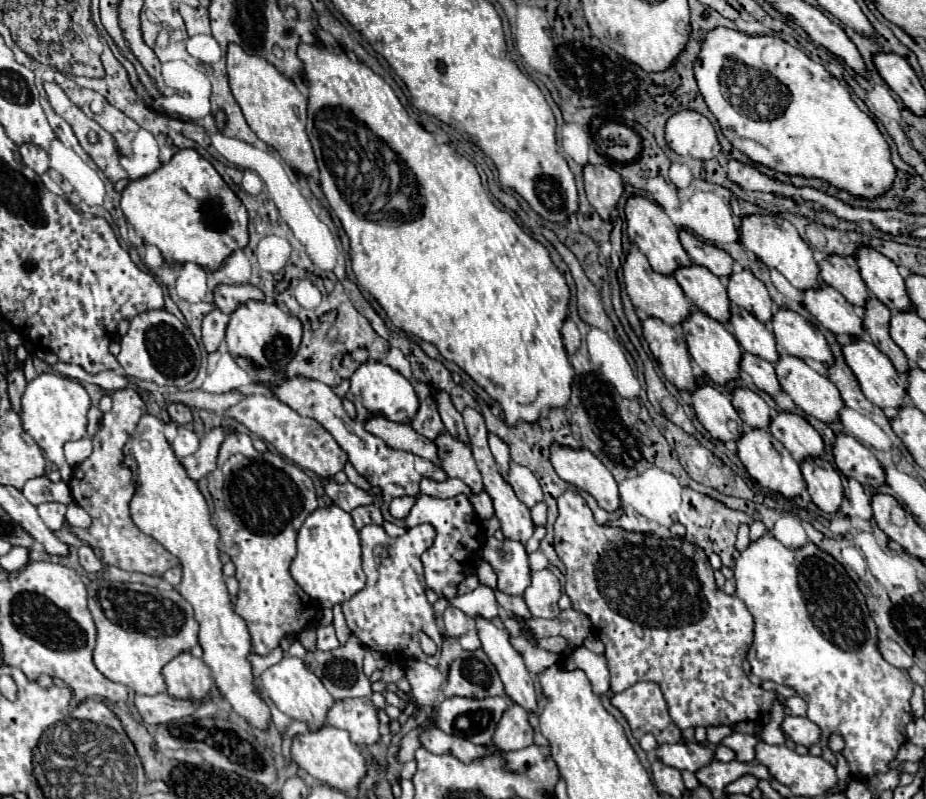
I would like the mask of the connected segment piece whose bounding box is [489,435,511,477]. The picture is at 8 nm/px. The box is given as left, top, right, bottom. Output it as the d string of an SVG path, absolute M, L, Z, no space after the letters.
M489 435L489 447L491 447L491 453L499 465L499 471L501 475L505 477L507 471L509 471L509 445L505 445L503 439L499 439L497 435Z

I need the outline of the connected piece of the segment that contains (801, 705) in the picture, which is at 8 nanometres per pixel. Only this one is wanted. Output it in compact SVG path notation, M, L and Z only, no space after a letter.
M789 697L785 703L785 715L807 715L807 703L801 697Z

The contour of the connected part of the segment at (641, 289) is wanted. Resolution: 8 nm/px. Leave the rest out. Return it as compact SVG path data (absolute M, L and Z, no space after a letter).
M631 249L627 253L627 259L623 263L623 281L625 281L625 289L627 289L629 299L637 307L635 311L637 311L639 319L659 317L667 325L677 325L677 323L681 323L685 319L685 313L689 313L689 309L691 309L687 305L687 299L683 295L683 289L679 287L679 283L673 277L669 277L669 275L657 273L649 265L647 257L639 249Z

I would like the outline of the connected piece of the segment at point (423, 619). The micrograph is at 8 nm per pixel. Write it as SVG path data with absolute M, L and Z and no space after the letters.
M365 525L359 531L363 547L363 571L367 575L367 585L351 599L343 603L343 613L351 633L369 649L377 649L389 655L391 661L415 659L437 667L439 655L427 657L419 647L419 633L427 633L437 647L443 643L443 635L437 627L433 607L425 597L425 577L421 565L421 553L433 543L433 527L417 525L407 529L401 537L389 537L379 525Z

